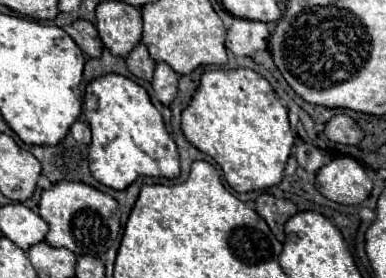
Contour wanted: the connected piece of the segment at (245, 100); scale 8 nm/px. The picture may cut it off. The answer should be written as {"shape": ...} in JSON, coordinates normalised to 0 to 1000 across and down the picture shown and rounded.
{"shape":[[[547,248],[521,270],[516,320],[490,385],[469,414],[469,464],[490,514],[547,558],[578,608],[604,687],[666,687],[718,665],[733,644],[733,608],[759,536],[759,478],[744,428],[744,392],[723,371],[702,299],[655,248]]]}

